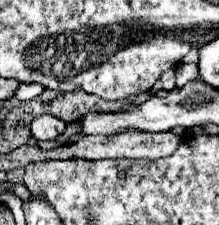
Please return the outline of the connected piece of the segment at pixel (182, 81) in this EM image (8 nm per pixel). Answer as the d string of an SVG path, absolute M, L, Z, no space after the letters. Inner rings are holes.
M182 63L176 67L176 87L184 87L186 83L198 79L198 65L196 63Z

